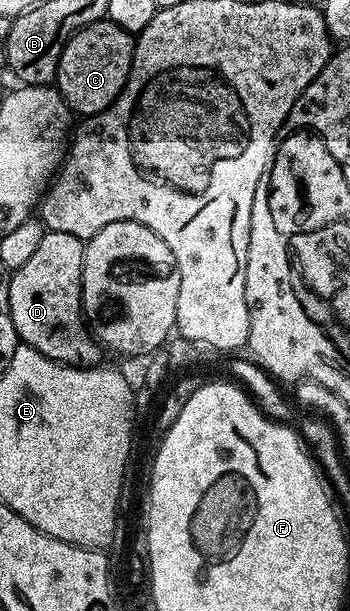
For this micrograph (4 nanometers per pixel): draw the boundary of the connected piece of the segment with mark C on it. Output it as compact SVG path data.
M107 21L83 27L69 39L60 58L60 67L56 70L54 83L73 112L81 111L81 116L84 117L97 115L99 111L105 111L120 96L120 90L124 88L124 83L128 79L128 71L132 68L133 46L134 39L129 32Z

